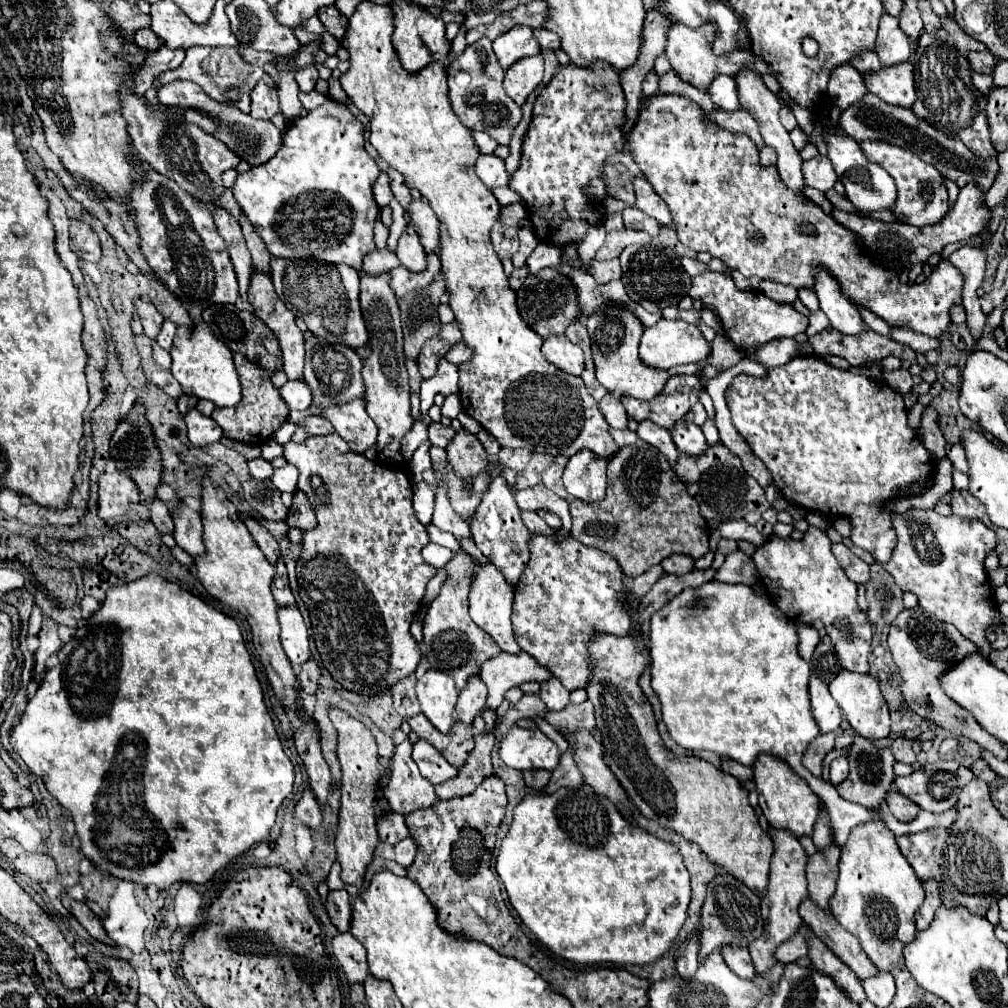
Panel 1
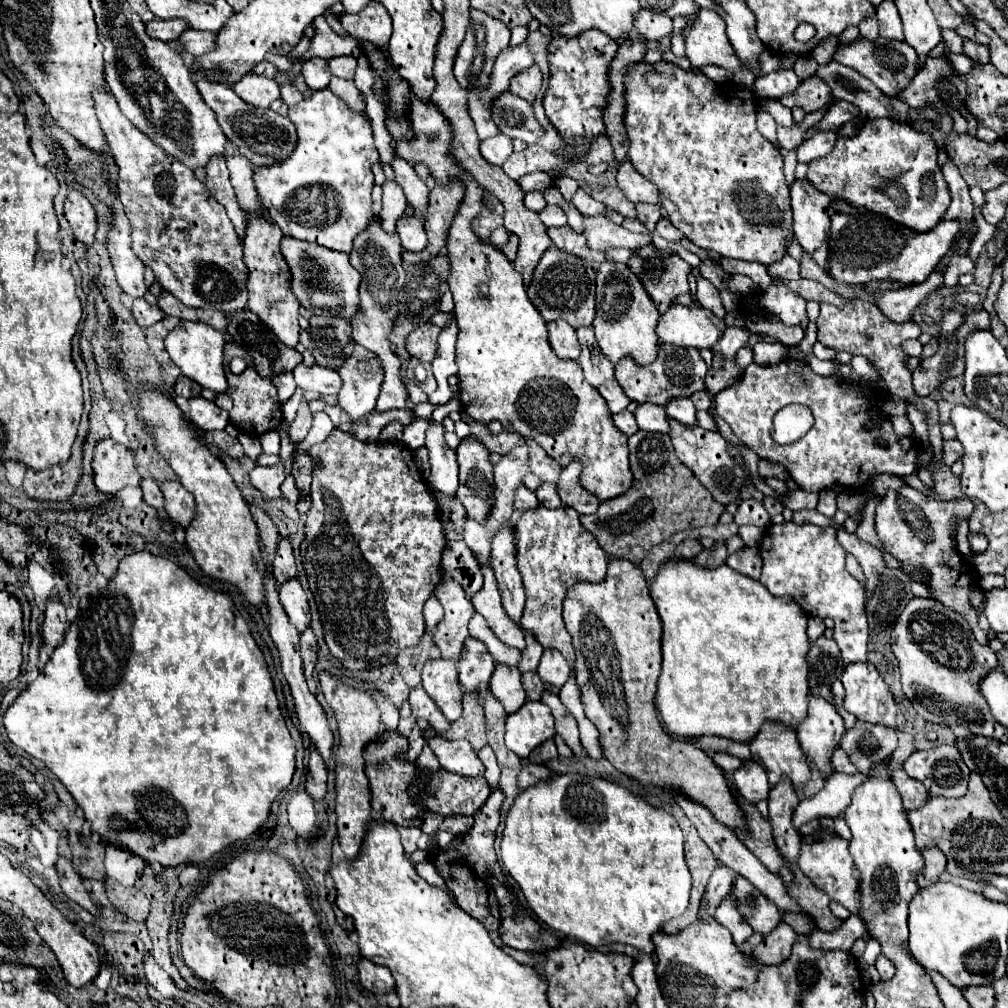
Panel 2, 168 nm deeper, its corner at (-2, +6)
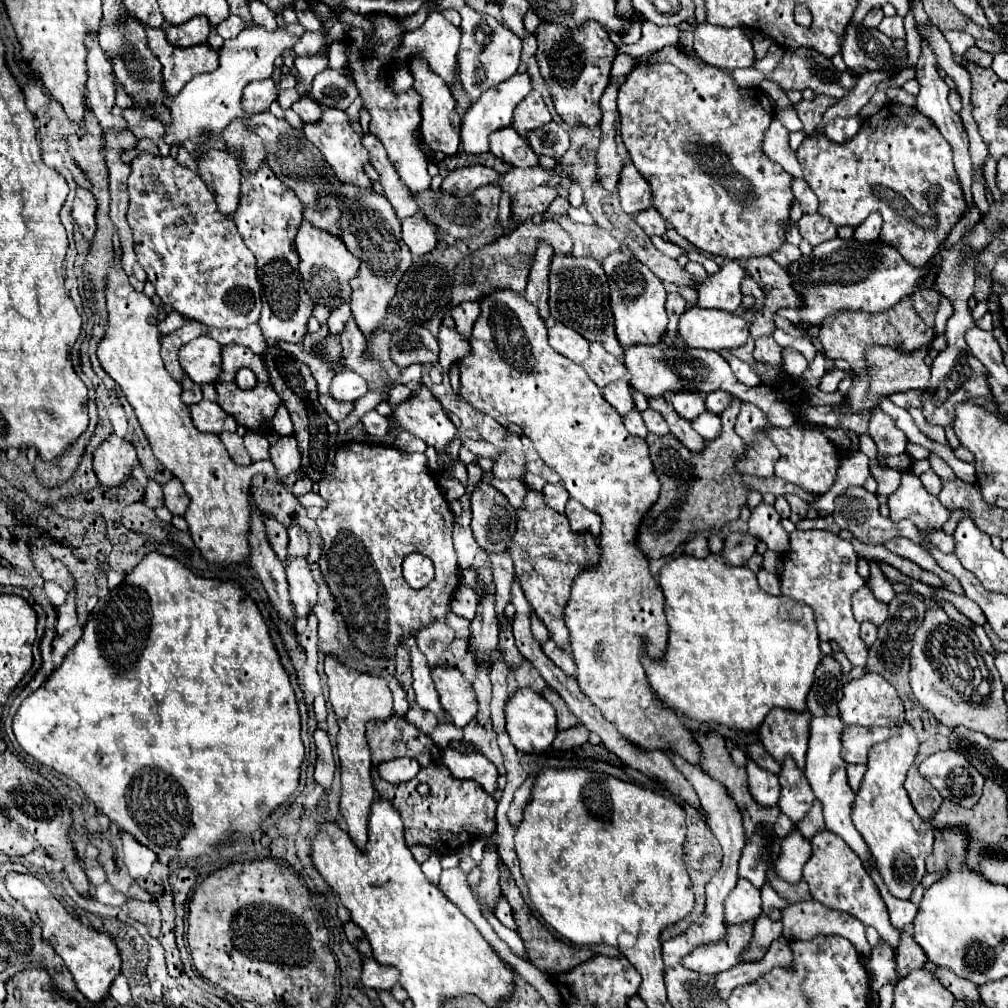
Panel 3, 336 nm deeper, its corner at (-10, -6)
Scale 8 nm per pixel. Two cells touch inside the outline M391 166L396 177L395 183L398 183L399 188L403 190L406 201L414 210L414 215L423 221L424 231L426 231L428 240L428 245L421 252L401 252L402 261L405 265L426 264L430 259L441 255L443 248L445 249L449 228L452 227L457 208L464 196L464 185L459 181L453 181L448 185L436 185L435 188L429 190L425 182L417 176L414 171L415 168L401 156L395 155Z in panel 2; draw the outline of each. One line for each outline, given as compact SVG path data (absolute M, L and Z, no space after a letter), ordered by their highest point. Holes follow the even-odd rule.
M395 155L391 166L396 177L395 183L398 183L399 188L403 190L406 201L414 210L414 215L423 221L425 209L428 209L429 188L417 176L415 168L401 156Z
M453 181L448 185L436 185L429 192L428 209L425 209L423 220L428 245L418 253L401 252L405 265L420 265L442 254L449 228L452 227L454 216L464 196L464 185Z

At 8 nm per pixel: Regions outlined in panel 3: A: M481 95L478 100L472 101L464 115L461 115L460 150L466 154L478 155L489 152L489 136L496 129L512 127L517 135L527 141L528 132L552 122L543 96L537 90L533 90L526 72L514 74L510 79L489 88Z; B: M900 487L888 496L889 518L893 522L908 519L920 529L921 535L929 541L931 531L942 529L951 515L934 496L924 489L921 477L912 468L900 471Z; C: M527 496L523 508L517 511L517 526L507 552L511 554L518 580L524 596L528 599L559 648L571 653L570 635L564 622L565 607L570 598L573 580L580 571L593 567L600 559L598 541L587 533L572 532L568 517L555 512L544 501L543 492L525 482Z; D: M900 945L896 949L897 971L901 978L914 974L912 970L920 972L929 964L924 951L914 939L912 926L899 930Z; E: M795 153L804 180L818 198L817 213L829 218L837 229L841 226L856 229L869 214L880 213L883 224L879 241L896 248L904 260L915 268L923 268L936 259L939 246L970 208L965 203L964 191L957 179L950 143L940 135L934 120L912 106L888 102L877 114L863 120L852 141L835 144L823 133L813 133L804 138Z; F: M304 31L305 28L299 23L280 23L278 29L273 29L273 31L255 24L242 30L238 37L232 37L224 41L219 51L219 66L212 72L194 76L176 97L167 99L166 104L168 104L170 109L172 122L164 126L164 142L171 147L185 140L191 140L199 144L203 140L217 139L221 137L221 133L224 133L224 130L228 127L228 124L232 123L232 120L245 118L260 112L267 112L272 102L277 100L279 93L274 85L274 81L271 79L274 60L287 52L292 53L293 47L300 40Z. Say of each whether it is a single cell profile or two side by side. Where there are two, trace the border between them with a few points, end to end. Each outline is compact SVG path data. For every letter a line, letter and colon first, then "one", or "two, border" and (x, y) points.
A: two, border (532, 88), (515, 106), (512, 113), (511, 126)
B: one
C: one
D: one
E: one
F: two, border (270, 78), (254, 80), (243, 88), (240, 104), (247, 115)

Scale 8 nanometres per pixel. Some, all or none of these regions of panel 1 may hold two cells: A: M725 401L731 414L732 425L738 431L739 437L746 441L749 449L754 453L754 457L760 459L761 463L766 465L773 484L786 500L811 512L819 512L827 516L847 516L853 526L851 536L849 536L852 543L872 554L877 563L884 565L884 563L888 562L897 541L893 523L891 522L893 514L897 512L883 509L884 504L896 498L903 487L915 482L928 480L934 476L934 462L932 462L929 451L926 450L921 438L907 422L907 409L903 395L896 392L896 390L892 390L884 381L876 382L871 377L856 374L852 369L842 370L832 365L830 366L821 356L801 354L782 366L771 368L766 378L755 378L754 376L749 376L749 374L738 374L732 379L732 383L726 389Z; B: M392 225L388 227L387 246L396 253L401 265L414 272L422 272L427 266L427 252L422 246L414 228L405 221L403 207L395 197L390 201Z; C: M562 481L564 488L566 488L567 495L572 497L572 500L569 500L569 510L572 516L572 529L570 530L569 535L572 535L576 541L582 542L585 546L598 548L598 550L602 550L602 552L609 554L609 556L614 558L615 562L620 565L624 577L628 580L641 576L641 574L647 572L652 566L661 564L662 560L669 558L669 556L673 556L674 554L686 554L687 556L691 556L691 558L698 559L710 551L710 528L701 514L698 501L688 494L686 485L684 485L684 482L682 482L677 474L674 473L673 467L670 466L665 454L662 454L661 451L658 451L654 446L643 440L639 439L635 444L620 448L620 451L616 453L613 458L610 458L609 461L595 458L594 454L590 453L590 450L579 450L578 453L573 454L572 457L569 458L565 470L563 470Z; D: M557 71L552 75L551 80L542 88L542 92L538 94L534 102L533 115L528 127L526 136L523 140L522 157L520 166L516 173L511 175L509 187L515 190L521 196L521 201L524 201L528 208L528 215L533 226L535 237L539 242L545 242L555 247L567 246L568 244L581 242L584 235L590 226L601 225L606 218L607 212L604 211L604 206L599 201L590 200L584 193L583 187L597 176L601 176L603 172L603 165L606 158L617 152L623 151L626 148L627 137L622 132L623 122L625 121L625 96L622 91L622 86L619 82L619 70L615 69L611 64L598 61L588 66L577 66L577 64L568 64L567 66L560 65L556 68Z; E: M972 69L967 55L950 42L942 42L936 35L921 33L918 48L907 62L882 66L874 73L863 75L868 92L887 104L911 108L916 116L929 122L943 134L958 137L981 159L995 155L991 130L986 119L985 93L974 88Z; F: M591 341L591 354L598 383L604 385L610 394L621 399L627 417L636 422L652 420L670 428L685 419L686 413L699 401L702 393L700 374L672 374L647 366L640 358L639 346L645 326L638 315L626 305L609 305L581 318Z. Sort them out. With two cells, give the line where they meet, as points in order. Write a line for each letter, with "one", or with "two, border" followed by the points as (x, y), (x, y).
A: one
B: two, border (408, 223), (398, 237), (395, 252)
C: two, border (607, 461), (605, 495), (600, 500), (591, 504), (586, 504), (577, 498), (572, 499)
D: one
E: two, border (912, 59), (915, 99), (911, 107)
F: two, border (671, 373), (665, 384), (651, 398), (637, 399), (629, 394), (624, 394), (621, 398)

